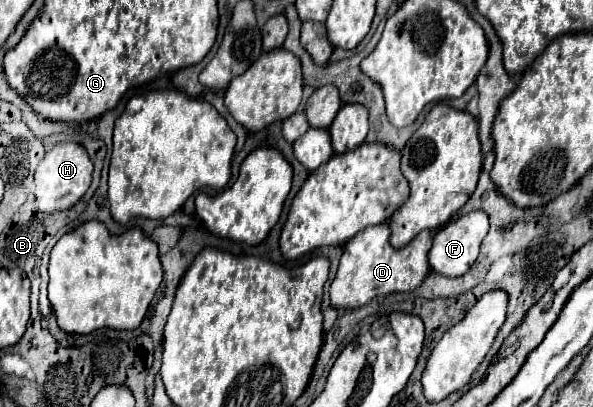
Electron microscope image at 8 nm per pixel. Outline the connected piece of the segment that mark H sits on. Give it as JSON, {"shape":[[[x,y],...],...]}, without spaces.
{"shape":[[[74,142],[56,144],[50,152],[46,152],[44,160],[36,168],[36,180],[34,180],[36,204],[42,212],[68,210],[86,194],[90,182],[92,182],[92,160],[84,150],[84,146]]]}

